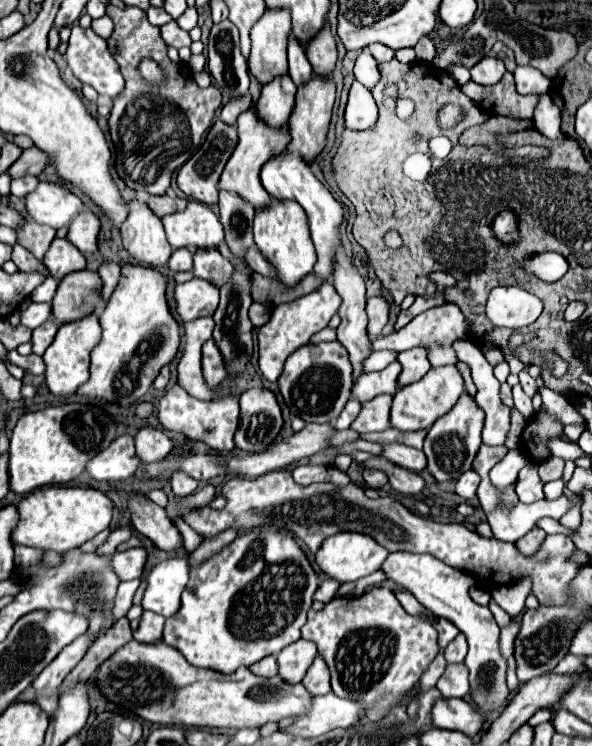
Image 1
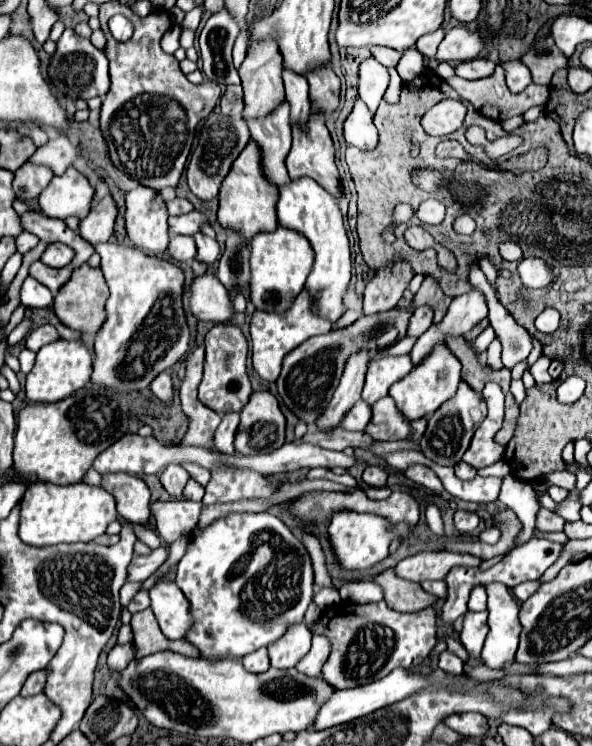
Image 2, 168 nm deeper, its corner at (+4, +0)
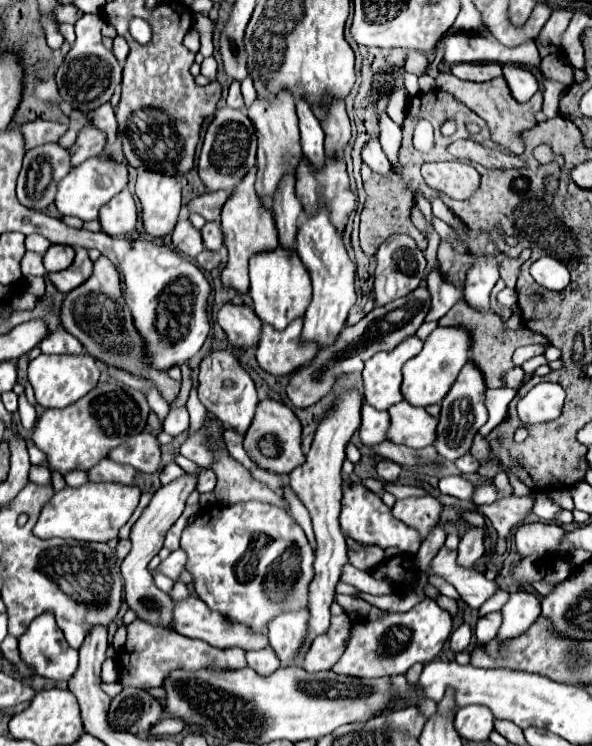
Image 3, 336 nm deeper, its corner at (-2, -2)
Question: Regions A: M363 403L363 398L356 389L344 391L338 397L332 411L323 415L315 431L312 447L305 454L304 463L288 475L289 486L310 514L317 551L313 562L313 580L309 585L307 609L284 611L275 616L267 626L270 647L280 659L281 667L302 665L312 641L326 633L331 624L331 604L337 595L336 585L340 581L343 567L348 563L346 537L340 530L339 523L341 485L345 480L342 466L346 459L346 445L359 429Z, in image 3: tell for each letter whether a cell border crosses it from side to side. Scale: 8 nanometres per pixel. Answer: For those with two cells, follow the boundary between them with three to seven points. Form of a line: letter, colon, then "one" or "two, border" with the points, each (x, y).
A: two, border (307, 609), (308, 618), (304, 629), (304, 639), (296, 650), (293, 659), (294, 663)

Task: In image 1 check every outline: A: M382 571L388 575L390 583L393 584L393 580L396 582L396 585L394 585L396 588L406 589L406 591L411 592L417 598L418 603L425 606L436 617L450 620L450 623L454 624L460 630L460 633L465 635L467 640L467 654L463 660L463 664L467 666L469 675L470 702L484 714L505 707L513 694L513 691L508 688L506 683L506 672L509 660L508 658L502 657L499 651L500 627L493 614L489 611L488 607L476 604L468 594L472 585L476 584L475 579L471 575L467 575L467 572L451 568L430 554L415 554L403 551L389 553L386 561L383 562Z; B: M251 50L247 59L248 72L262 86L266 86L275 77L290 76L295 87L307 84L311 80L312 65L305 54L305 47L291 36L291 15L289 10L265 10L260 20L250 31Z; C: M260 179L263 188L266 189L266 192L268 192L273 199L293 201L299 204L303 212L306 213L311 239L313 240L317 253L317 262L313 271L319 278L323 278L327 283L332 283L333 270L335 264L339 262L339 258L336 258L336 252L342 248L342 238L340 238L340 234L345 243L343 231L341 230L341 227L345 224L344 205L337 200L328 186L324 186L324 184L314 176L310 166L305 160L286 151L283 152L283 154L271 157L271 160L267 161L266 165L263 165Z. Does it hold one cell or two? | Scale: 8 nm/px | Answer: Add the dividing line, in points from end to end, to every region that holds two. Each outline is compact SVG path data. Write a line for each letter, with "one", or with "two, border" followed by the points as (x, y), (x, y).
A: one
B: two, border (290, 34), (286, 49), (287, 74)
C: one

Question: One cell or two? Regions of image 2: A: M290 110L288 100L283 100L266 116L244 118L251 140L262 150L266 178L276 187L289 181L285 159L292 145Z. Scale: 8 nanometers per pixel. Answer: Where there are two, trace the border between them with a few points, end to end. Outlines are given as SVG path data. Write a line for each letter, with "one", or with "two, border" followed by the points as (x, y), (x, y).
A: one

